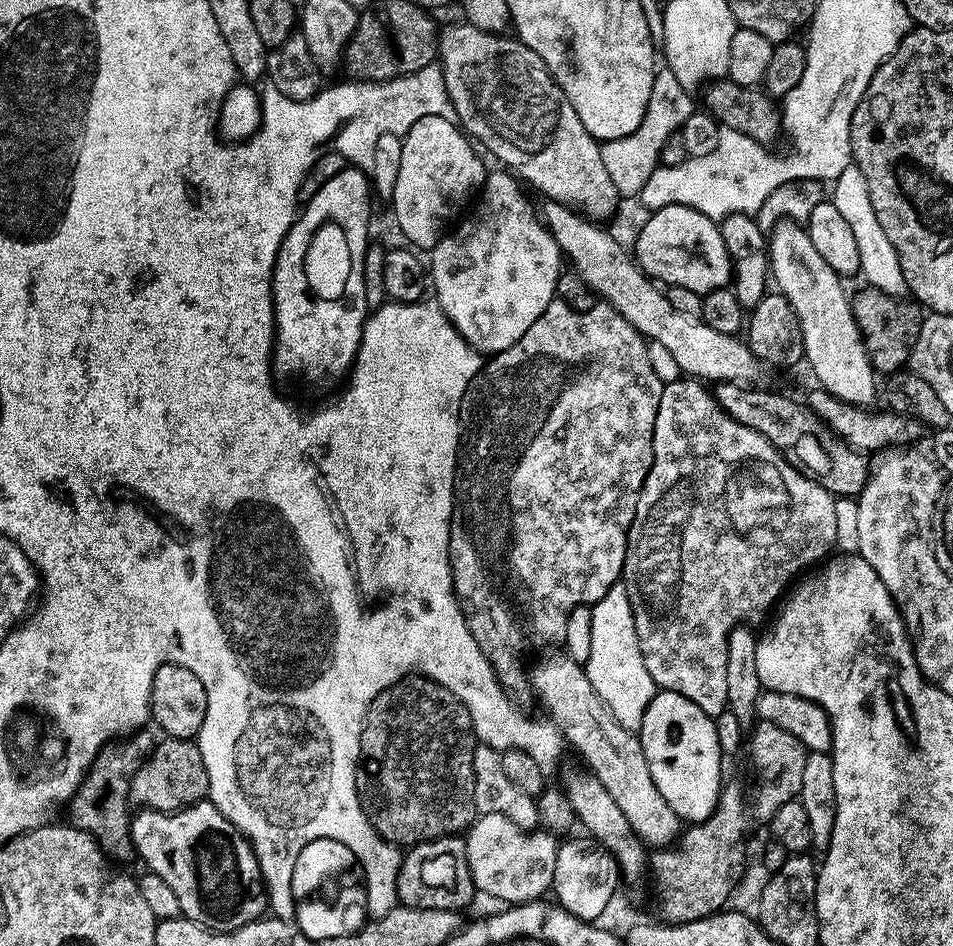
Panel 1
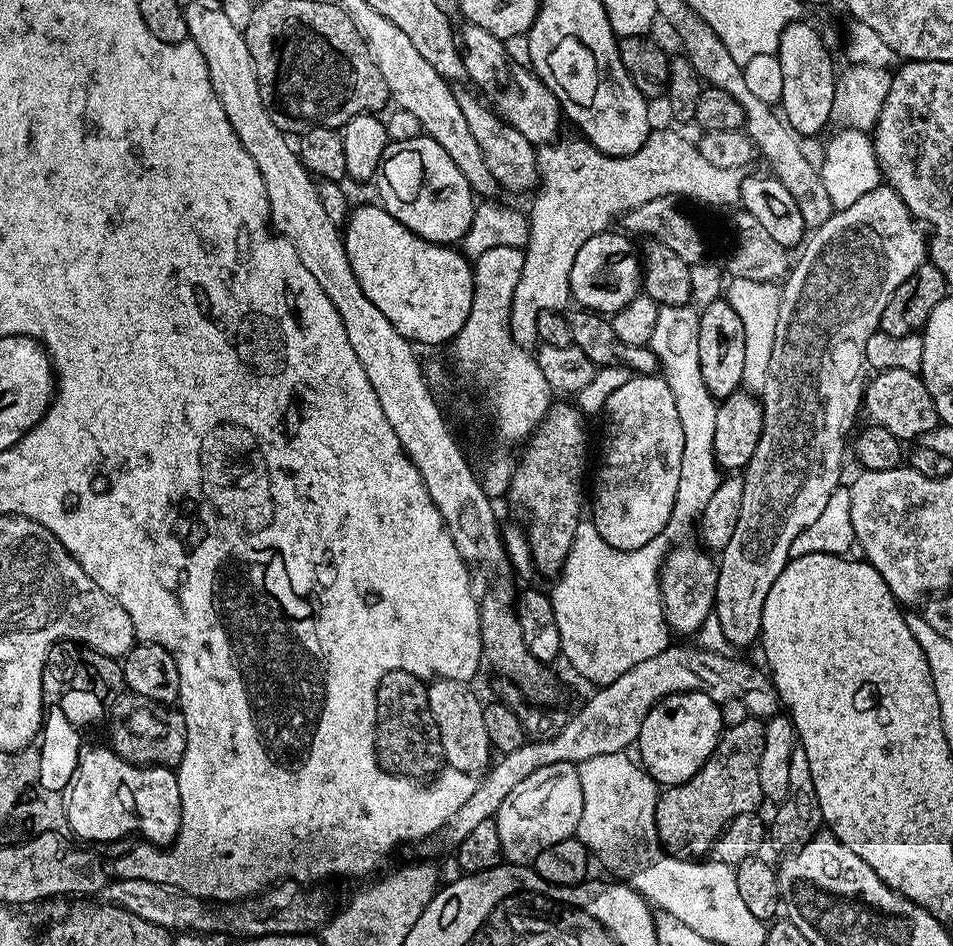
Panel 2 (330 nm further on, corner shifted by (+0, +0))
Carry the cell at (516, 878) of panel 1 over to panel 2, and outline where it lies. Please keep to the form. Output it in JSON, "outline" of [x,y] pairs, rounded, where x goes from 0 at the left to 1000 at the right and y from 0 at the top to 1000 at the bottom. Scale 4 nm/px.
{"outline":[[[581,805],[581,810],[569,810],[569,814],[560,814],[549,827],[544,827],[535,839],[526,848],[518,864],[523,873],[523,886],[527,886],[527,905],[532,912],[542,915],[557,914],[576,894],[584,890],[598,888],[604,884],[604,878],[611,865],[611,827],[605,809],[598,805]]]}

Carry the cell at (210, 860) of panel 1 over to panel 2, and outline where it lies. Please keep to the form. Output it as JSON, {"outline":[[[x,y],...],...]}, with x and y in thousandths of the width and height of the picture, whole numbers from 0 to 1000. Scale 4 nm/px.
{"outline":[[[116,790],[97,791],[85,794],[81,805],[80,818],[69,837],[69,857],[75,883],[85,884],[88,888],[112,890],[129,888],[134,879],[144,879],[154,891],[165,894],[179,893],[189,876],[189,840],[187,822],[179,812],[148,810],[137,808],[123,799]]]}

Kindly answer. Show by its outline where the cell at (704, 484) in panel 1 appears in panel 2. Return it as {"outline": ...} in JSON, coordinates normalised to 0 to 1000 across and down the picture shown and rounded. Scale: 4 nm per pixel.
{"outline":[[[718,575],[715,579],[706,578],[697,589],[693,598],[693,627],[697,642],[697,656],[706,669],[733,669],[741,653],[748,650],[754,606],[748,585],[735,577],[729,579],[726,575]]]}

